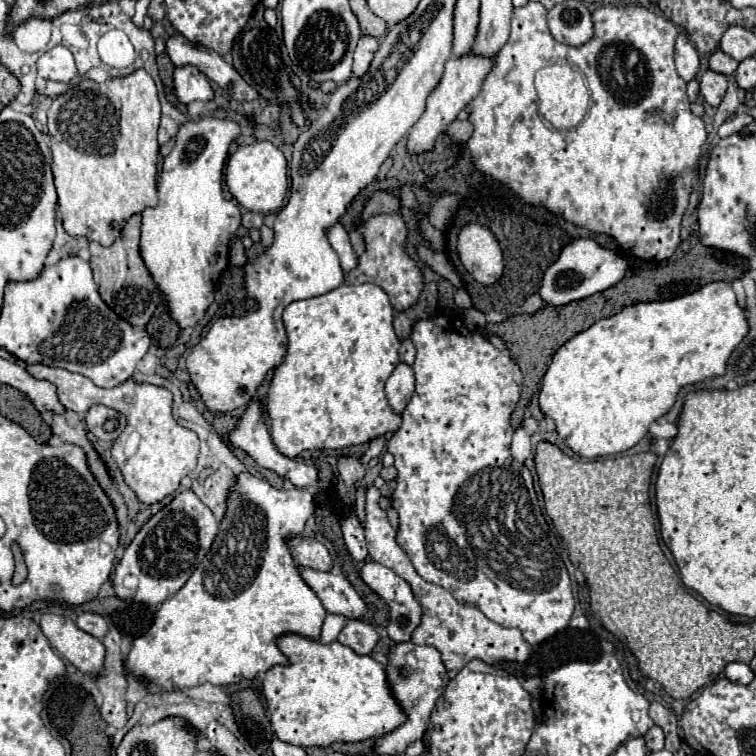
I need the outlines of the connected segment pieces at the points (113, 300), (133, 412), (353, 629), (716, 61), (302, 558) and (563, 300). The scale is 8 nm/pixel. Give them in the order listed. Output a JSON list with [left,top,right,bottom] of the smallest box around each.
[[90,214,160,328],[28,364,200,504],[338,620,380,654],[710,50,738,76],[288,538,332,570],[540,238,628,306]]

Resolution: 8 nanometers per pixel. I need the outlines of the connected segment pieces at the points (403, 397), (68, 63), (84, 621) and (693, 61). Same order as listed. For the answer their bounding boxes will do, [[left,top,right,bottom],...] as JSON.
[[386,364,414,414],[38,46,78,82],[76,612,108,638],[674,34,700,82]]

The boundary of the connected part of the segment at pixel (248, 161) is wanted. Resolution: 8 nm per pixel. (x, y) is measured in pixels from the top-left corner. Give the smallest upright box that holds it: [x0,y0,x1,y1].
[226,142,288,212]

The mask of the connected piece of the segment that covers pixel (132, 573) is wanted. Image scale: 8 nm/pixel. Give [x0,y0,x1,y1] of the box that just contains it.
[112,490,218,606]

